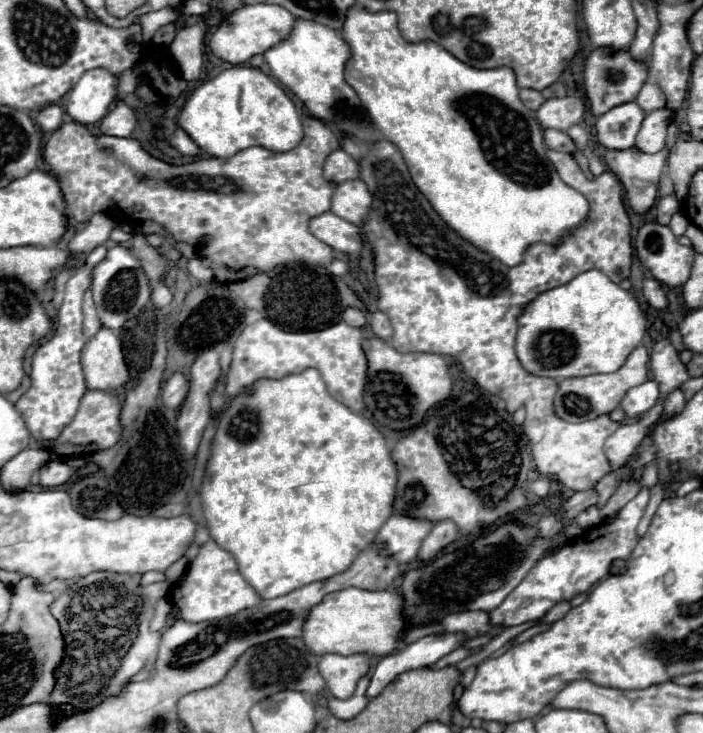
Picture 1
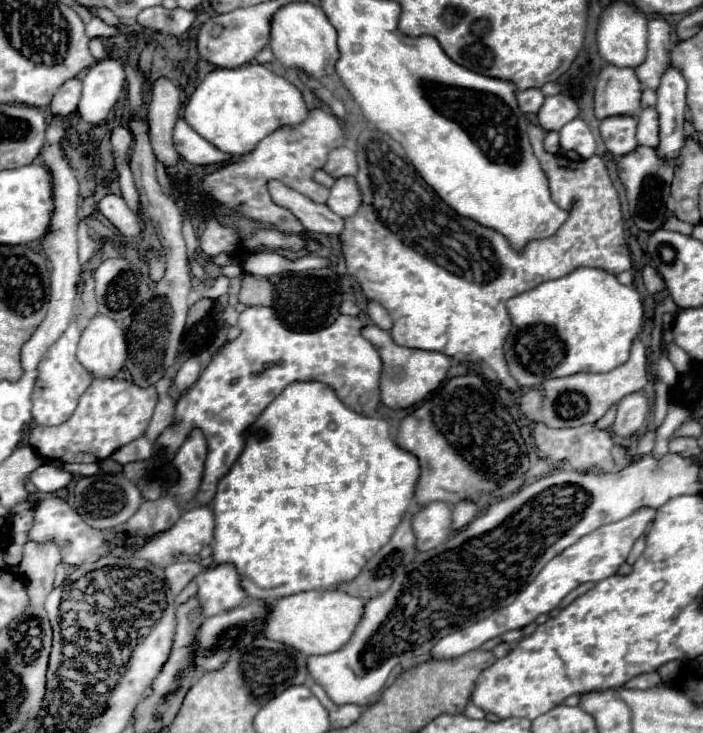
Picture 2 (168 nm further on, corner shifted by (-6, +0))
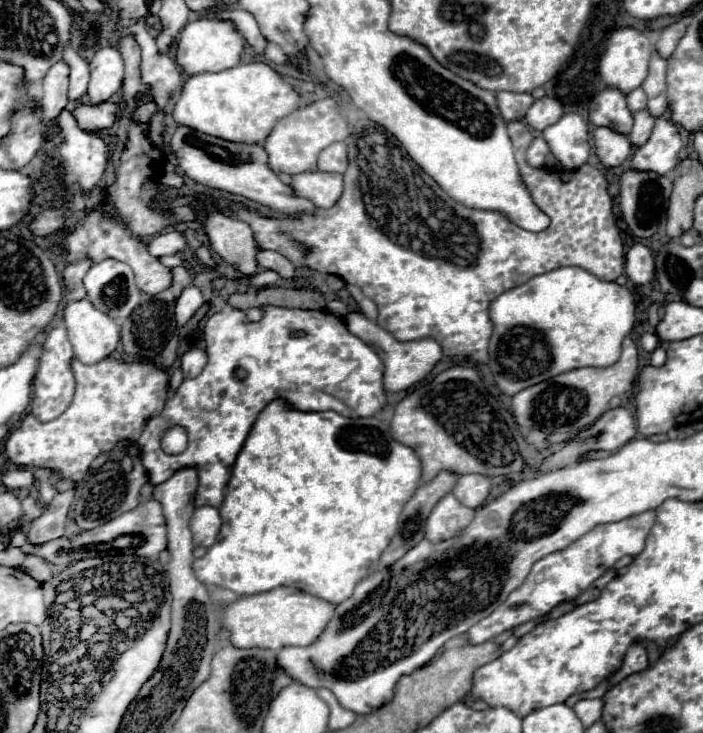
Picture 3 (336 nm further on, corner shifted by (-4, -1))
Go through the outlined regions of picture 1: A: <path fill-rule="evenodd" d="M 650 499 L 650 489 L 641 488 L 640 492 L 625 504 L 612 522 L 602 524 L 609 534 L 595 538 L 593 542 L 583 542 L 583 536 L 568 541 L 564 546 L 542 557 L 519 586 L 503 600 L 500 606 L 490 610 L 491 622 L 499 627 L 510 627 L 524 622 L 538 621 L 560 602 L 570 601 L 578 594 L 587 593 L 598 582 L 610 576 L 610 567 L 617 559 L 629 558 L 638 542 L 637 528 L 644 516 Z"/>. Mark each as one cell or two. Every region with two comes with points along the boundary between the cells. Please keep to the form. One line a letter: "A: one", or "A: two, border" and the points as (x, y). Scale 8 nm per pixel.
A: one

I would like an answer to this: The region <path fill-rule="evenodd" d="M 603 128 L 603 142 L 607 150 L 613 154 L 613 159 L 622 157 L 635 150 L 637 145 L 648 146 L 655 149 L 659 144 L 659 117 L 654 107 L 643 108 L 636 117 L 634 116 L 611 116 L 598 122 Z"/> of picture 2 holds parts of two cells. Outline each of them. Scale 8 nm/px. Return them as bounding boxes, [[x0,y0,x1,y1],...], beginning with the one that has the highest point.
[[636,107,659,149],[598,116,637,159]]

